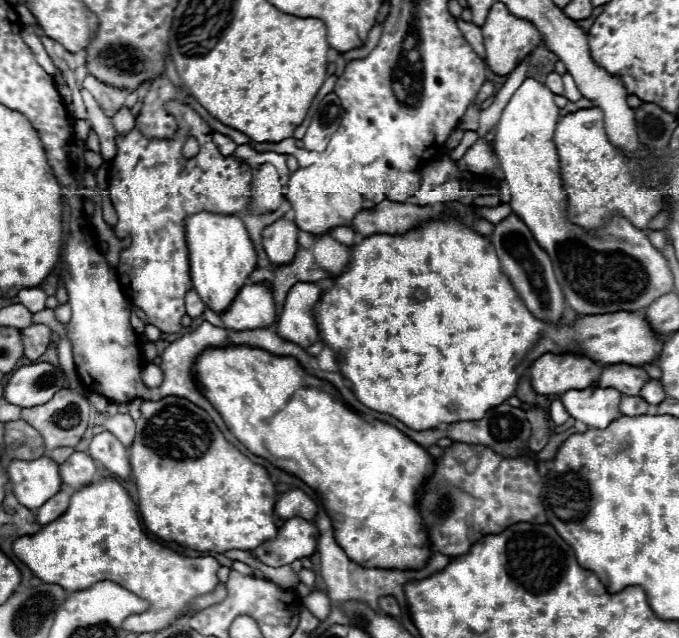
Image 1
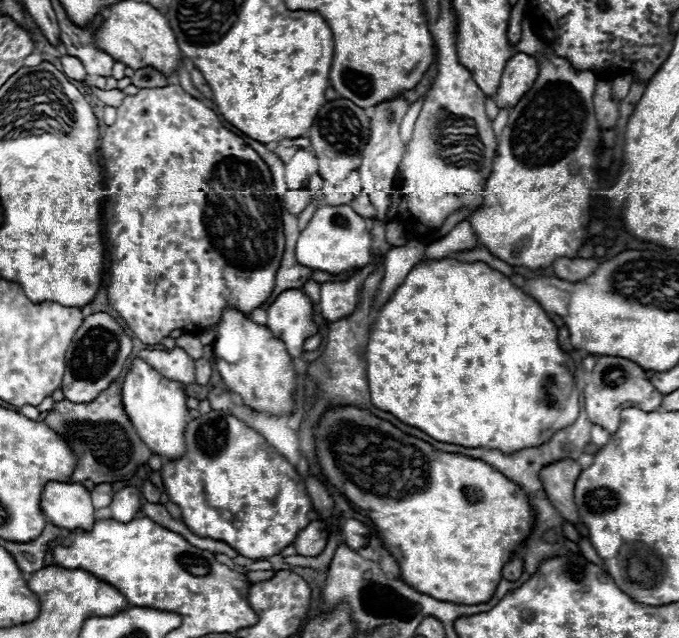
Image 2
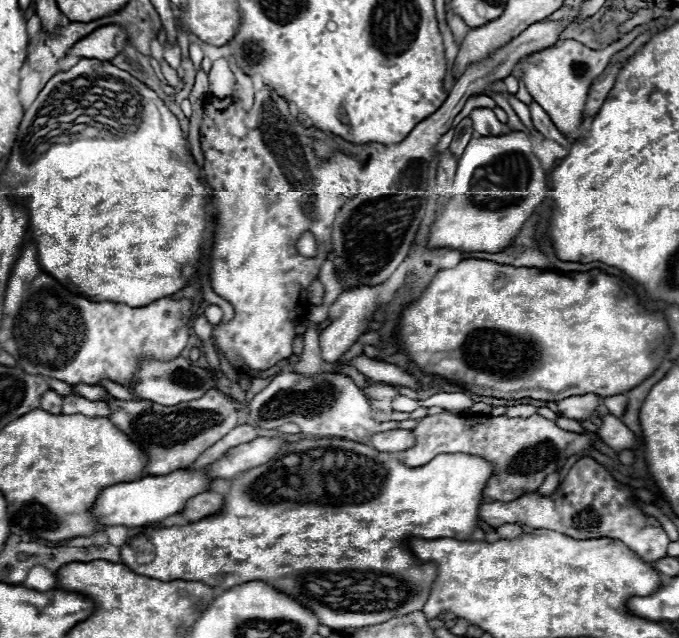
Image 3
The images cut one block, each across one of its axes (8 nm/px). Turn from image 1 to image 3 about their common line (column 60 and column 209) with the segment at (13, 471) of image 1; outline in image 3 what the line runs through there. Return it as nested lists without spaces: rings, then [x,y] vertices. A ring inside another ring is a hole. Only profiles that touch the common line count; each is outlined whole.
[[[204,468],[192,470],[192,472],[180,470],[168,476],[146,476],[134,482],[122,482],[122,484],[104,488],[100,496],[94,500],[90,514],[98,520],[100,526],[128,526],[128,528],[144,526],[150,522],[160,522],[172,514],[178,514],[190,496],[206,492],[210,484],[212,480],[206,478]]]

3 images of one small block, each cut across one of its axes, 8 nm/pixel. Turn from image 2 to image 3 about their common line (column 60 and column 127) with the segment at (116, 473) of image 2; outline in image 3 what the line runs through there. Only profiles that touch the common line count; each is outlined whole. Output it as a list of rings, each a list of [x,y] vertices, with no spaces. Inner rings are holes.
[[[220,390],[206,392],[200,400],[190,400],[188,404],[176,404],[176,406],[162,406],[154,402],[128,402],[128,400],[110,400],[110,420],[114,422],[116,428],[120,428],[124,434],[128,434],[130,440],[136,440],[140,448],[146,452],[146,466],[144,466],[144,476],[164,476],[174,470],[188,468],[206,448],[216,444],[220,438],[224,438],[232,428],[238,426],[238,410],[232,404],[232,398],[222,394]]]

